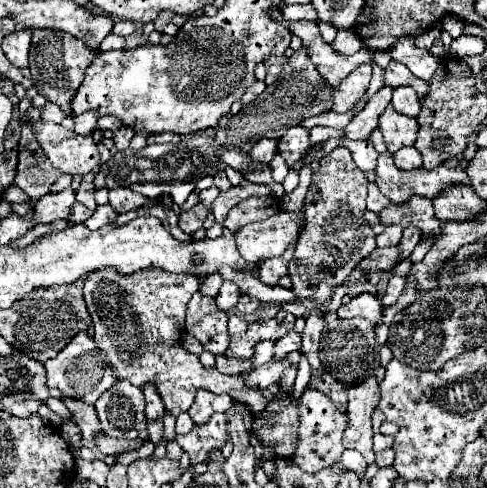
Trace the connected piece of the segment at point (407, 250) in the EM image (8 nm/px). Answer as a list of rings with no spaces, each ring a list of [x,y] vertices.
[[[405,228],[399,250],[401,250],[401,258],[409,258],[409,254],[413,252],[413,248],[417,246],[417,242],[421,240],[419,232],[415,232],[415,228]]]

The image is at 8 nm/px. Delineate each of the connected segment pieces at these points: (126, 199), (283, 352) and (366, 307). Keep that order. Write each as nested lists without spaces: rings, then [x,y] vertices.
[[[115,188],[109,190],[109,204],[119,212],[129,212],[129,210],[137,210],[139,206],[143,206],[145,202],[149,202],[149,198],[145,198],[143,194],[131,192],[129,188]]]
[[[291,330],[287,336],[283,336],[283,338],[279,338],[277,340],[277,344],[275,344],[275,360],[279,360],[279,358],[285,358],[289,352],[293,352],[293,350],[299,350],[301,348],[301,336],[299,336],[299,332],[295,332],[295,330]]]
[[[359,294],[355,298],[351,298],[349,304],[343,304],[337,308],[337,316],[339,318],[365,318],[373,324],[379,324],[383,318],[383,304],[379,302],[377,296],[373,294]]]

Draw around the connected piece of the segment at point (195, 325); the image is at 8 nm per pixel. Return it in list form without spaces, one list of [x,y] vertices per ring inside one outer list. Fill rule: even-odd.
[[[195,292],[189,300],[185,330],[213,354],[223,354],[227,348],[227,312],[217,308],[215,298],[203,296],[201,292]]]

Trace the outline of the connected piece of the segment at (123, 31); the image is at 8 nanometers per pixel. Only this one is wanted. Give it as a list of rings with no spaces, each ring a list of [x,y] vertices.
[[[117,20],[111,32],[113,32],[113,34],[119,34],[119,36],[123,36],[123,38],[127,38],[129,34],[135,32],[135,24],[129,22],[129,20]]]

